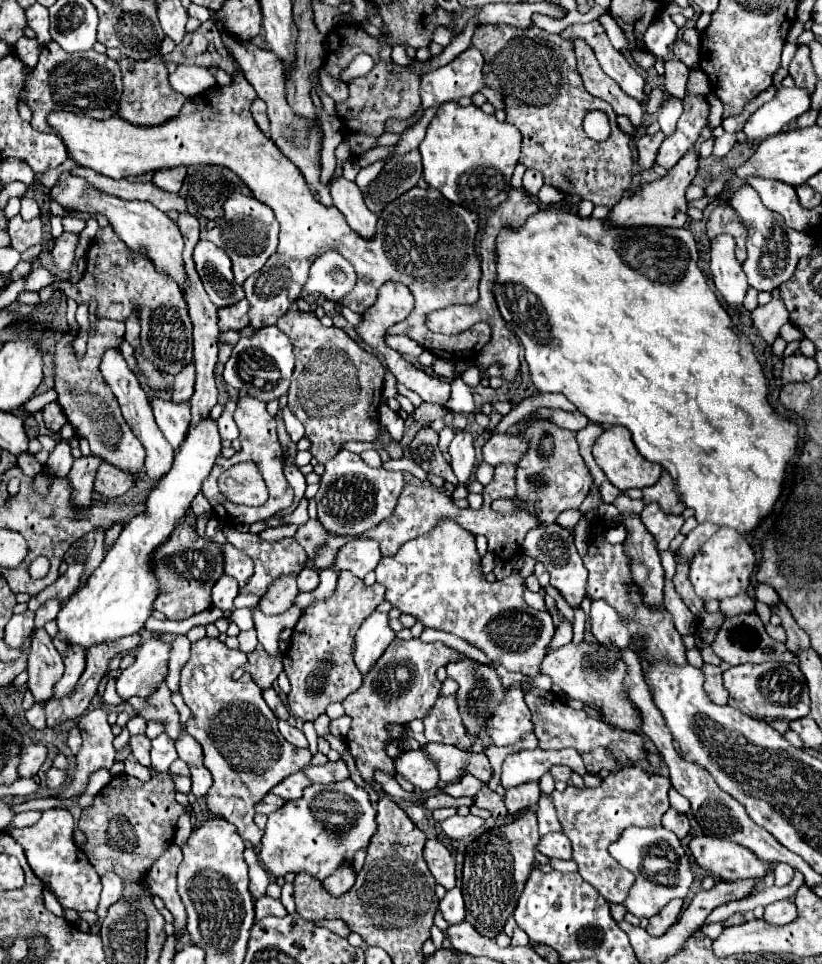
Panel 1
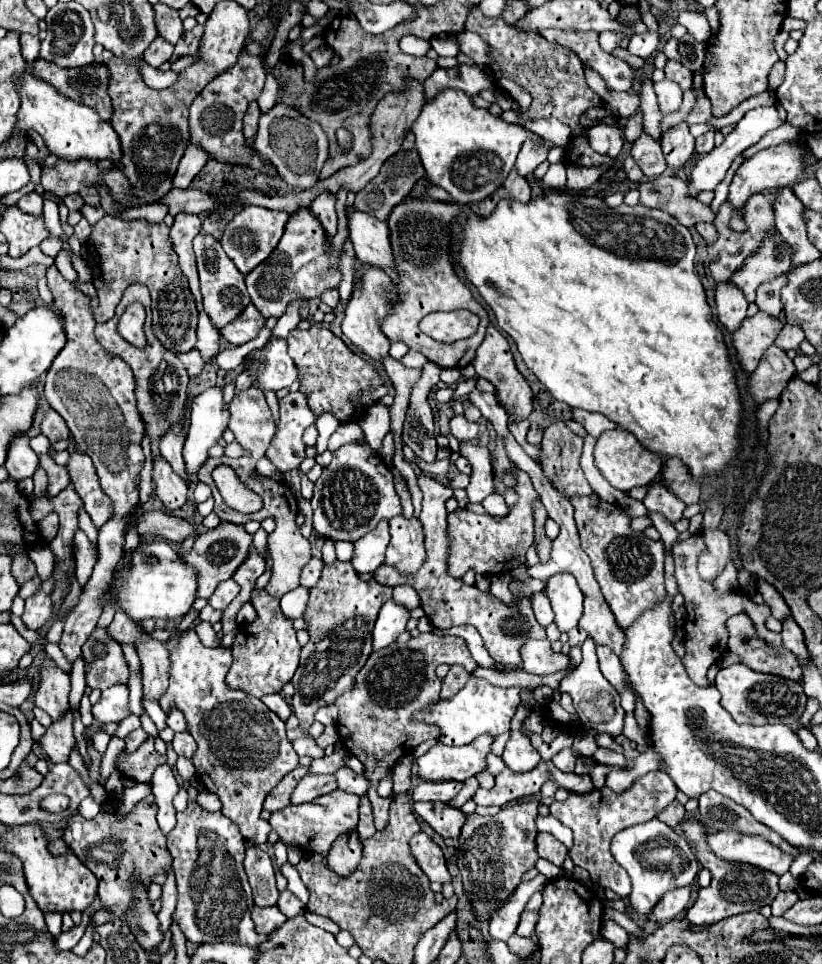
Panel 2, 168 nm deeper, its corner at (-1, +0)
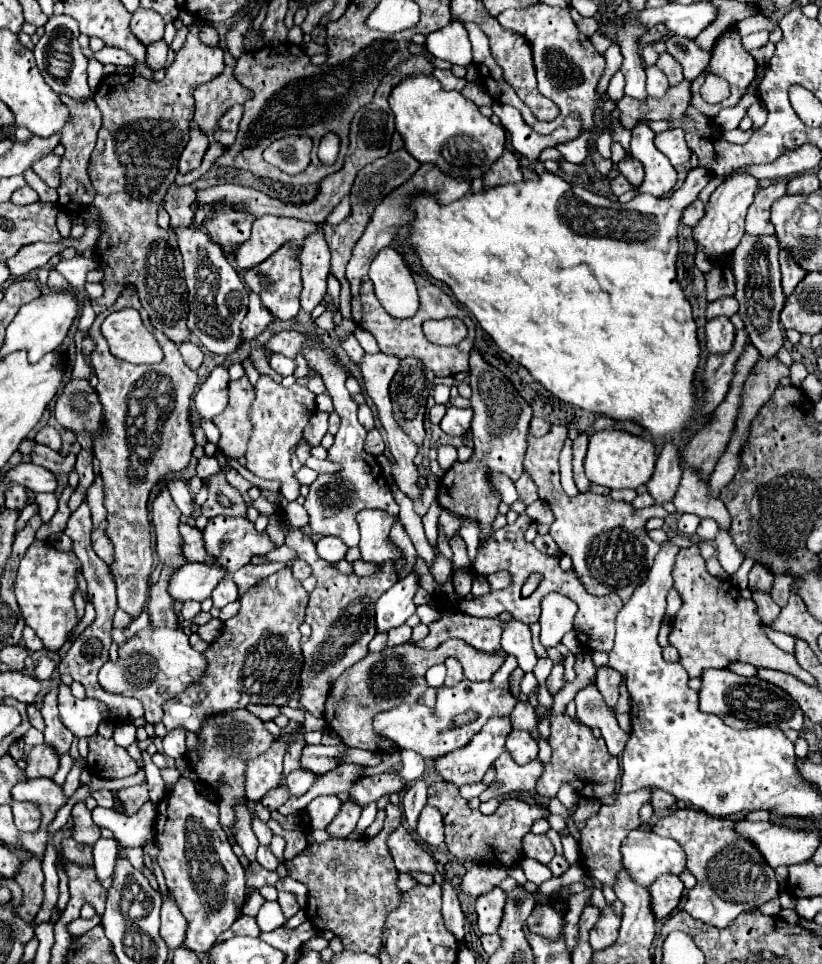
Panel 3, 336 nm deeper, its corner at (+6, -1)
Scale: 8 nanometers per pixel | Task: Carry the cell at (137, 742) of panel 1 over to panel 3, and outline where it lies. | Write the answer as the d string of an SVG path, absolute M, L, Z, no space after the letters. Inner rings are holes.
M98 734L90 736L90 754L86 760L90 770L100 778L126 778L140 770L122 746Z

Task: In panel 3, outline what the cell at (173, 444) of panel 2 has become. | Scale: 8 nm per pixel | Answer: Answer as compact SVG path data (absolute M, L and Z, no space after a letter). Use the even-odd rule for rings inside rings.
M170 478L170 480L166 480L166 486L168 486L170 494L172 494L172 500L174 500L176 506L180 508L180 512L182 512L186 518L192 516L192 512L194 512L194 502L192 502L192 494L190 494L188 484L186 484L184 480L180 480L180 478Z

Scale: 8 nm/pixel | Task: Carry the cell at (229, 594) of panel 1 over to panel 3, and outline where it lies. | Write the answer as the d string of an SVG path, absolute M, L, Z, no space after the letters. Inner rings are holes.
M230 576L222 578L220 584L212 592L212 602L214 602L216 608L224 608L228 602L234 602L236 598L240 598L238 588L236 588L236 584L234 584L234 580Z

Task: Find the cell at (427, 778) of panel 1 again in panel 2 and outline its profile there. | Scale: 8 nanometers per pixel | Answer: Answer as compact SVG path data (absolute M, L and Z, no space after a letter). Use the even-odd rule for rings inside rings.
M479 735L475 743L463 747L447 747L443 743L437 743L423 757L417 759L417 773L423 781L465 781L467 777L475 777L477 773L487 769L485 759L491 753L493 741L495 741L493 735Z

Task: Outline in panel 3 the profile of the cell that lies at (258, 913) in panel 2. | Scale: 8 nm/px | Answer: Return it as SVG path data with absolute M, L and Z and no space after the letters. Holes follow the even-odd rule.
M240 916L232 928L230 928L232 936L260 936L260 928L256 924L256 918L252 916Z

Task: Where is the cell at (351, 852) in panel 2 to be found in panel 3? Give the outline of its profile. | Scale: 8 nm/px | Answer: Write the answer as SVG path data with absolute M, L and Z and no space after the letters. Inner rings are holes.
M344 802L342 810L336 814L336 820L332 820L332 824L326 828L330 838L348 838L356 830L360 810L362 808L356 802Z

